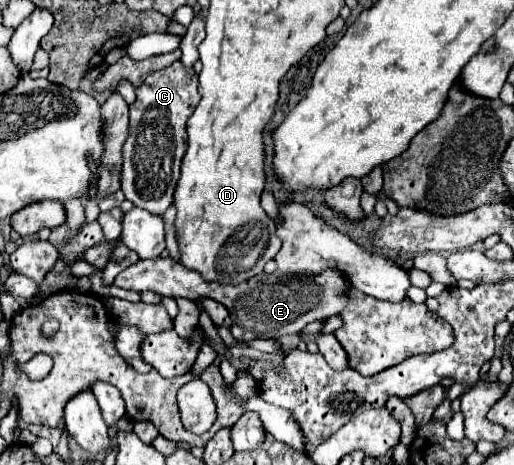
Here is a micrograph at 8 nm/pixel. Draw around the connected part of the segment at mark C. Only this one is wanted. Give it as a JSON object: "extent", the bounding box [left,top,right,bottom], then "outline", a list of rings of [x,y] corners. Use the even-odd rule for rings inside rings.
{"extent":[122,61,200,215],"outline":[[[180,61],[148,75],[136,89],[136,101],[130,105],[130,131],[124,143],[122,191],[136,207],[162,215],[174,201],[176,183],[180,179],[180,163],[186,153],[186,121],[200,103],[198,75]]]}

